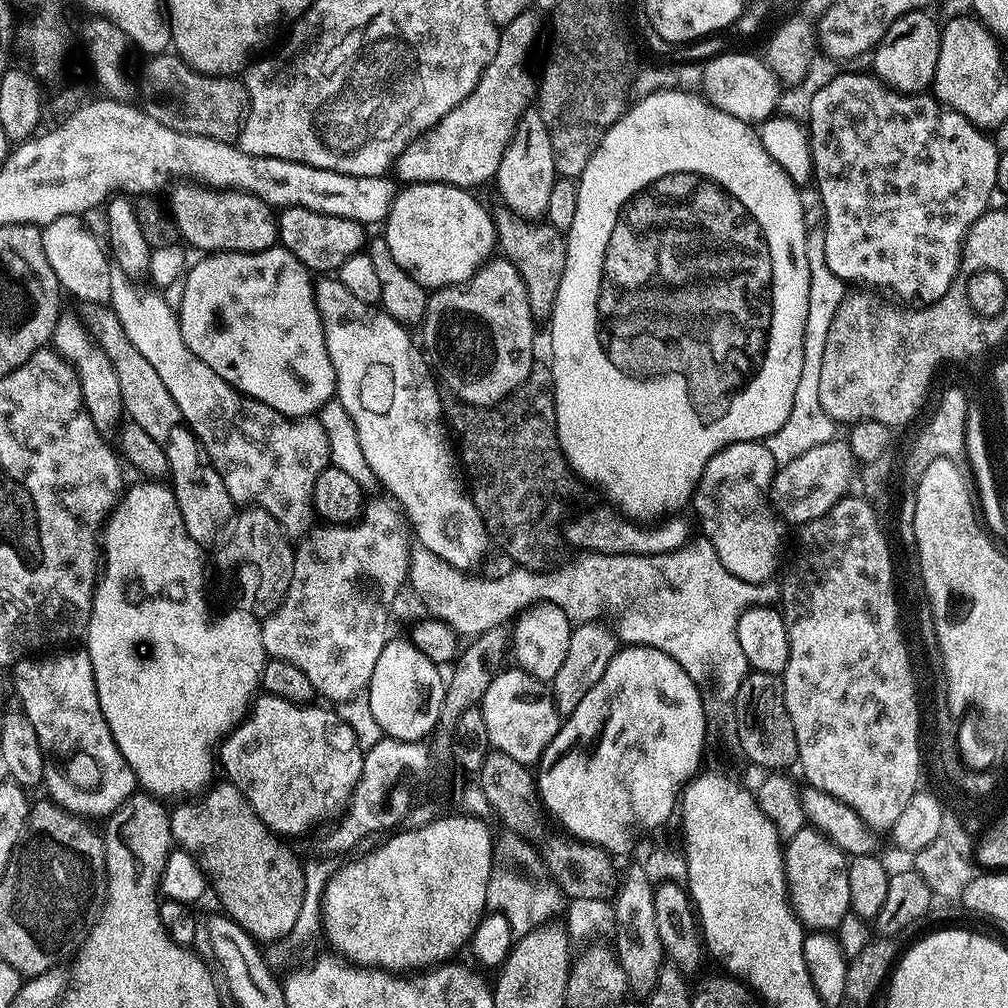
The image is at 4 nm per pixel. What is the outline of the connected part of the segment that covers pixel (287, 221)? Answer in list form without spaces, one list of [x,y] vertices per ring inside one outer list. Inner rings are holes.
[[[286,208],[278,216],[278,240],[287,252],[293,252],[313,273],[332,274],[355,252],[365,247],[365,225],[350,218],[334,218],[305,208]]]

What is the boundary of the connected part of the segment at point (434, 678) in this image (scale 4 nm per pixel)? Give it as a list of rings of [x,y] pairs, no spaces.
[[[389,642],[382,654],[378,654],[366,697],[368,708],[385,737],[420,742],[425,739],[423,736],[437,731],[446,676],[430,658],[419,654],[408,656],[409,649],[405,648],[395,648],[395,643]]]

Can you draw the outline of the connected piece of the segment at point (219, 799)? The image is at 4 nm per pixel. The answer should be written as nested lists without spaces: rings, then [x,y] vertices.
[[[213,783],[199,798],[177,803],[177,808],[171,809],[172,839],[196,859],[228,919],[242,926],[257,942],[278,941],[290,934],[302,910],[301,857],[296,857],[284,845],[287,843],[254,814],[254,806],[246,802],[246,794],[238,786],[223,783]]]

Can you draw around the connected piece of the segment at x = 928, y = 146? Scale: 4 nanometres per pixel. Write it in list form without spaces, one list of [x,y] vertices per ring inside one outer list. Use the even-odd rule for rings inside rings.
[[[841,71],[838,78],[834,78],[834,82],[829,82],[823,90],[818,90],[818,94],[814,94],[814,102],[810,102],[810,114],[806,121],[808,135],[812,141],[812,175],[814,177],[814,185],[817,190],[821,192],[822,206],[824,207],[824,217],[822,219],[822,227],[824,230],[824,237],[826,238],[826,266],[830,270],[834,270],[834,274],[838,274],[838,278],[842,278],[846,282],[854,283],[856,286],[871,286],[876,288],[889,288],[892,292],[897,292],[901,296],[899,299],[904,302],[933,302],[933,297],[942,298],[945,289],[949,288],[951,284],[957,283],[958,276],[956,271],[961,271],[962,268],[962,241],[968,235],[968,230],[972,223],[980,217],[984,212],[989,211],[990,204],[988,199],[991,198],[992,192],[997,191],[996,179],[998,178],[998,158],[1000,157],[1000,148],[991,140],[989,133],[983,128],[975,128],[975,126],[968,121],[962,114],[955,112],[953,108],[947,108],[946,105],[941,104],[932,94],[905,94],[902,92],[895,92],[893,88],[883,84],[880,79],[874,74],[869,74],[867,71],[862,72],[846,72]]]

